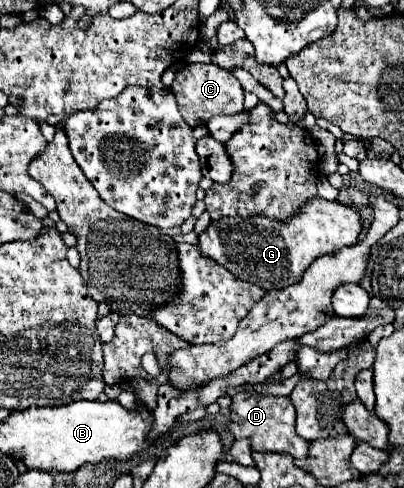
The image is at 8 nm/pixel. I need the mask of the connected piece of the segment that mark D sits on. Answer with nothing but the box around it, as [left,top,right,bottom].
[229,392,309,459]

